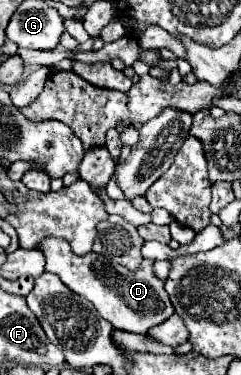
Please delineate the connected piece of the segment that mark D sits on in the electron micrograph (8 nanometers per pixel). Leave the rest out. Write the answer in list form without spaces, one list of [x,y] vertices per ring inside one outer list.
[[[49,235],[35,247],[45,255],[45,271],[59,275],[59,279],[71,291],[91,301],[99,315],[105,317],[119,331],[147,333],[151,327],[173,315],[173,305],[167,291],[163,289],[163,281],[153,275],[151,259],[145,259],[135,271],[129,271],[125,267],[117,267],[117,263],[109,263],[97,253],[87,253],[83,257],[73,255],[69,243],[59,237]]]

